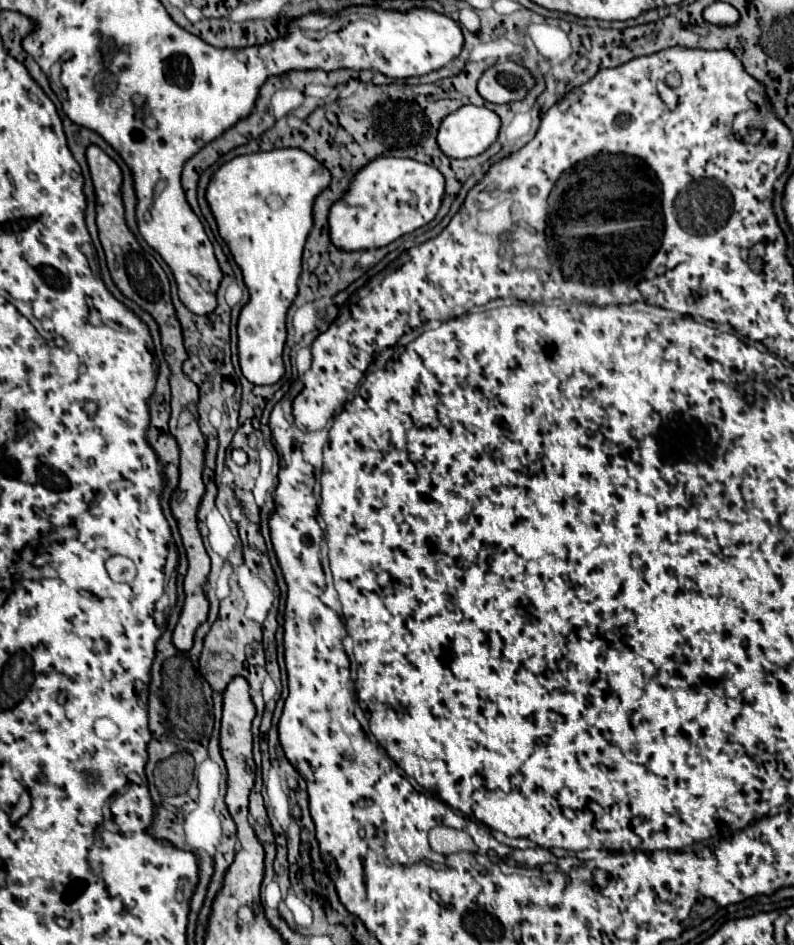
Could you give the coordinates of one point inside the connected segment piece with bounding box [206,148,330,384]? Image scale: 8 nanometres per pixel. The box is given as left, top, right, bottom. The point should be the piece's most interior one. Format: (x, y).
(262, 202)

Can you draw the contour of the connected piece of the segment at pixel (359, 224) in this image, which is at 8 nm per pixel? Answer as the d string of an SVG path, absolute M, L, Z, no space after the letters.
M374 158L362 166L348 190L328 210L330 240L338 250L382 248L434 220L445 193L445 180L434 166L412 158Z

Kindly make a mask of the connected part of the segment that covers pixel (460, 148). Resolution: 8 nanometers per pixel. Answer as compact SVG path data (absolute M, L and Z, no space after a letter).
M462 106L448 114L438 130L438 148L450 158L472 158L496 142L500 118L480 106Z

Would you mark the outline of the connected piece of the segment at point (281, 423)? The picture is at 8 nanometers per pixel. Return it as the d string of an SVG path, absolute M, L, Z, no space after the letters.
M278 402L270 414L270 428L288 428L290 422L286 420L284 416L284 410L282 410L282 404Z

